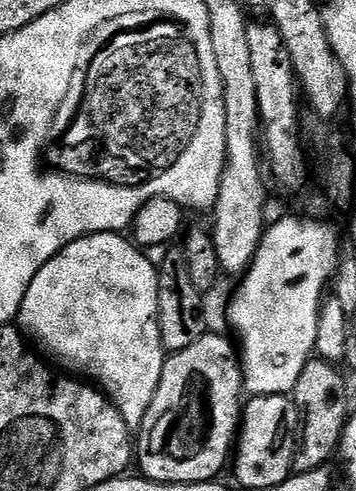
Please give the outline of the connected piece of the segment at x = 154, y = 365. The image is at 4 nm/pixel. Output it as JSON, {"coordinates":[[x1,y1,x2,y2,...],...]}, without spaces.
{"coordinates":[[117,232,82,236,64,246,64,250,60,250,60,254,50,259,40,274,32,278,32,286,28,286,28,294,24,294,24,302,16,317,17,327,35,345,38,343,59,369,85,378,105,392,132,430,142,427,142,419,148,414,148,406,162,377,164,363,163,329,158,315,158,268,155,261,153,264,146,256,149,255,143,249]]}

